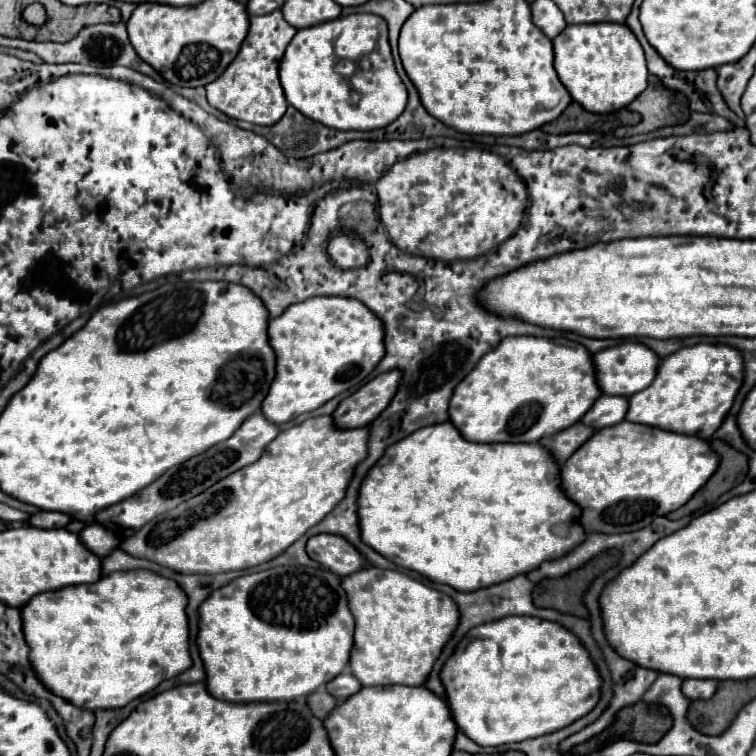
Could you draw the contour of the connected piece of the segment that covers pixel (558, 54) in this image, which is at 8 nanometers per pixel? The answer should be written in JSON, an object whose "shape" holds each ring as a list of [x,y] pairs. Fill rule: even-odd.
{"shape":[[[575,24],[567,26],[555,40],[555,70],[559,80],[587,112],[607,114],[631,104],[647,88],[645,54],[625,24]]]}

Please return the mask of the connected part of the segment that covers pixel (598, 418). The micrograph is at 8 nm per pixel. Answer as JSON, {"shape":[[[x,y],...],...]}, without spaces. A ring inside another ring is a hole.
{"shape":[[[601,394],[581,422],[587,426],[605,428],[625,420],[625,414],[627,414],[627,398],[607,398],[607,394]]]}

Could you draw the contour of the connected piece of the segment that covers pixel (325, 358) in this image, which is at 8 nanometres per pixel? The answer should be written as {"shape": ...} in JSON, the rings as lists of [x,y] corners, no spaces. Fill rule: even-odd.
{"shape":[[[311,296],[303,302],[289,306],[279,318],[269,322],[269,342],[277,354],[277,376],[271,384],[267,400],[263,402],[263,414],[275,424],[289,422],[291,418],[313,412],[337,394],[361,384],[375,370],[385,354],[385,330],[381,318],[373,314],[363,302],[345,296]]]}

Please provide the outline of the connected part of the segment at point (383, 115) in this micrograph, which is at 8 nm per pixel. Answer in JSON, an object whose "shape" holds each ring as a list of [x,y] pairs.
{"shape":[[[377,14],[339,16],[331,22],[299,30],[285,50],[279,76],[285,98],[291,106],[295,106],[301,114],[307,114],[307,118],[323,122],[335,130],[377,130],[389,126],[401,116],[407,104],[407,90],[395,70],[391,56],[387,24]]]}

